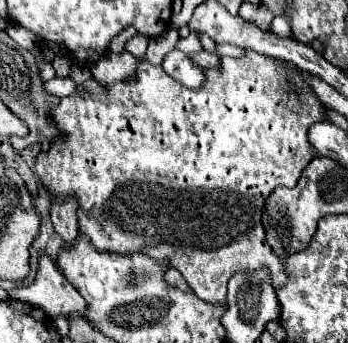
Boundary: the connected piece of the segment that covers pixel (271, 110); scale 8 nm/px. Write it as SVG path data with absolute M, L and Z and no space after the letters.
M246 51L246 57L232 59L224 57L222 59L222 69L206 71L206 83L200 89L186 89L178 81L174 81L160 65L152 65L148 61L138 63L136 75L132 83L114 83L114 85L102 85L96 79L88 79L82 85L86 89L86 95L72 93L64 97L54 111L54 119L58 121L58 127L66 133L62 141L54 141L48 151L40 151L36 159L36 173L40 175L40 181L46 185L46 189L52 195L52 201L62 201L68 197L78 197L80 209L78 209L78 227L90 235L92 245L96 249L108 249L108 251L118 251L118 253L134 253L142 251L158 261L168 259L174 269L178 269L188 285L194 289L194 293L212 303L212 305L224 305L226 297L226 283L236 271L254 271L260 267L268 267L272 271L272 283L274 287L286 283L286 273L284 265L280 259L272 253L270 245L266 245L266 235L262 227L262 211L266 197L276 189L276 185L290 185L294 187L296 181L300 179L302 169L314 159L310 141L306 137L308 127L316 121L324 121L324 109L320 99L314 95L314 91L304 83L304 79L298 75L292 63L276 63L270 57L258 55L254 51Z

